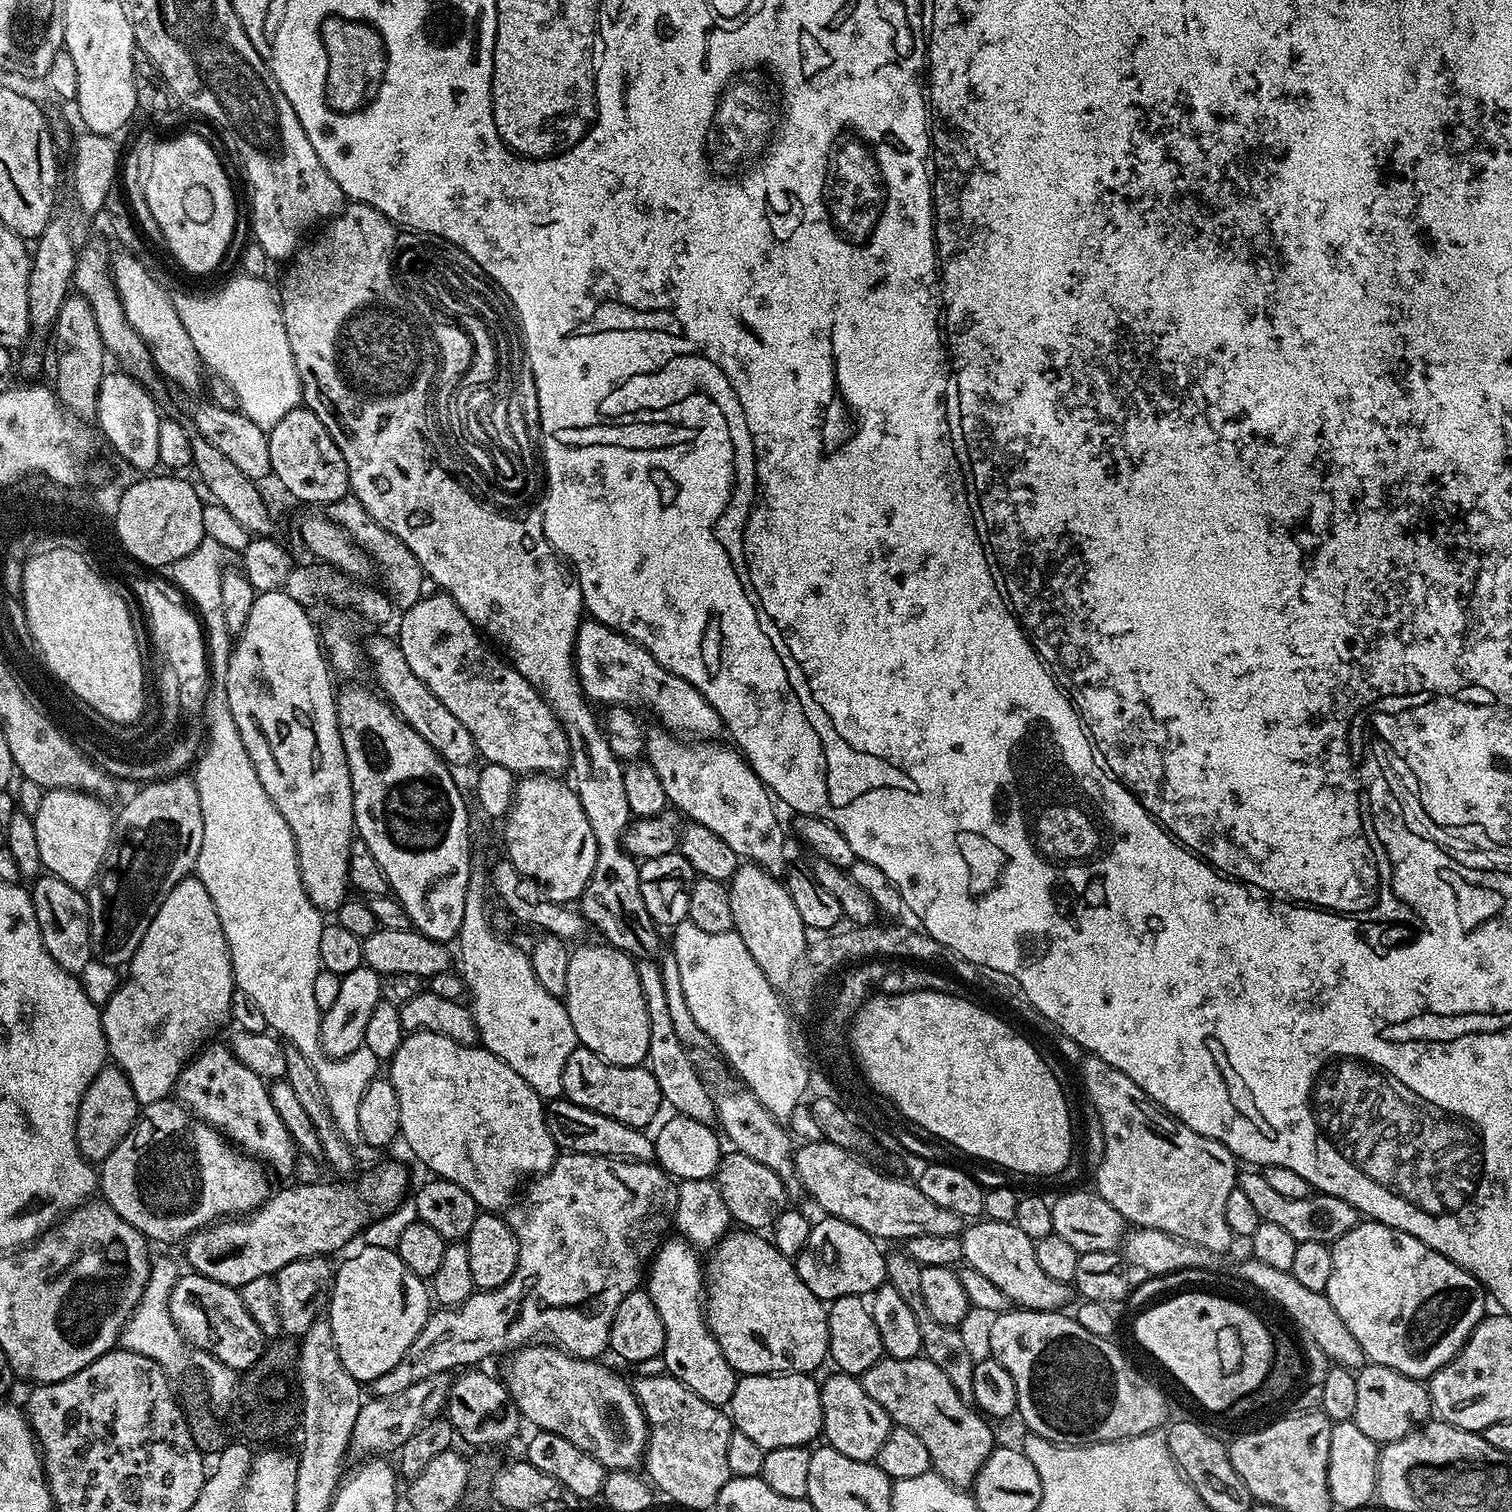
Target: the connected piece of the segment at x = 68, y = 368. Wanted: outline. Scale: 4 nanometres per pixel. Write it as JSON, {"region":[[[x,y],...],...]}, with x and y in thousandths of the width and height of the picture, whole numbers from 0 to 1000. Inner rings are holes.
{"region":[[[46,194],[41,200],[41,205],[38,205],[38,210],[36,215],[37,220],[37,230],[40,236],[37,238],[37,254],[36,259],[40,267],[46,272],[54,276],[61,276],[63,274],[65,266],[65,255],[70,245],[70,233],[67,221],[65,221],[65,212],[62,210],[62,205],[60,200],[52,194]]]}

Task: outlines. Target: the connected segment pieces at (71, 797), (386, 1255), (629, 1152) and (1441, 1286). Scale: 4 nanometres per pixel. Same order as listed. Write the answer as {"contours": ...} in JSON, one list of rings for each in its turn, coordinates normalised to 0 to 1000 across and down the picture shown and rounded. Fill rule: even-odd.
{"contours":[[[[36,521],[29,524],[29,532],[25,533],[24,539],[21,540],[22,552],[25,554],[25,565],[28,565],[30,577],[41,581],[46,586],[54,589],[58,588],[66,577],[66,572],[69,571],[69,565],[74,557],[75,538],[68,528],[61,526],[59,524],[50,524],[46,521]]],[[[250,824],[239,825],[239,828],[235,828],[228,837],[222,839],[220,845],[220,851],[218,853],[218,859],[216,862],[216,871],[218,877],[220,878],[221,890],[223,891],[224,897],[226,899],[226,903],[231,907],[231,909],[237,914],[245,914],[251,911],[253,909],[255,909],[261,903],[263,903],[263,901],[266,898],[266,896],[269,896],[269,893],[271,893],[271,890],[274,888],[274,885],[276,885],[276,882],[279,880],[279,877],[282,874],[284,870],[284,864],[283,865],[283,860],[284,862],[284,852],[278,845],[274,844],[269,837],[269,835],[266,835],[266,832],[263,829],[261,825],[251,825]]],[[[363,727],[360,739],[368,760],[373,762],[384,762],[394,765],[405,765],[407,767],[427,769],[431,768],[434,764],[432,752],[427,747],[417,746],[406,739],[401,739],[401,737],[388,734],[388,731],[382,731],[376,728]]],[[[900,808],[888,816],[888,819],[880,823],[880,827],[881,839],[877,855],[880,864],[882,864],[888,874],[893,877],[893,882],[898,885],[907,901],[921,905],[936,913],[946,911],[965,896],[978,874],[983,870],[981,851],[970,840],[959,835],[959,832],[951,829],[951,827],[946,827],[943,821],[927,813],[909,808]]]]}

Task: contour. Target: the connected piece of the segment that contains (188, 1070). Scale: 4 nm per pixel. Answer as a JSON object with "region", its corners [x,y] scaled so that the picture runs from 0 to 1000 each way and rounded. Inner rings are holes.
{"region":[[[150,690],[140,690],[130,695],[120,708],[115,720],[116,727],[128,738],[148,749],[162,765],[172,768],[185,778],[192,777],[196,772],[197,760],[189,745],[187,745],[181,729],[179,729],[177,717],[165,705],[160,704]]]}

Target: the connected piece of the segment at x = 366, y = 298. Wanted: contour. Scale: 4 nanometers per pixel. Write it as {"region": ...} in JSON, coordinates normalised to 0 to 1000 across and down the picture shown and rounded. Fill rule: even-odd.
{"region":[[[233,134],[228,137],[223,143],[220,143],[219,146],[216,146],[214,149],[213,153],[214,154],[207,161],[202,161],[196,169],[192,170],[192,174],[190,175],[190,177],[191,176],[190,181],[188,183],[188,188],[185,188],[184,190],[184,198],[188,204],[189,224],[192,224],[192,231],[194,234],[194,242],[197,245],[200,267],[208,274],[210,274],[213,282],[216,282],[216,284],[218,284],[218,290],[221,290],[224,298],[226,298],[226,303],[229,303],[229,308],[230,309],[230,321],[232,327],[235,328],[237,332],[239,332],[239,335],[242,335],[245,343],[247,343],[247,345],[250,345],[250,348],[253,348],[258,353],[263,354],[269,361],[271,361],[274,369],[276,369],[280,380],[282,383],[284,381],[291,388],[289,390],[292,392],[299,394],[302,400],[306,403],[306,406],[308,406],[308,409],[311,409],[323,424],[325,423],[327,425],[331,426],[336,431],[335,434],[339,442],[344,440],[344,435],[347,435],[345,430],[349,429],[349,426],[360,425],[360,434],[354,435],[354,437],[357,437],[357,439],[354,439],[354,440],[360,440],[360,448],[354,448],[354,446],[351,446],[352,443],[344,445],[345,448],[350,450],[355,458],[359,460],[360,464],[367,471],[368,474],[370,476],[370,479],[373,481],[373,485],[376,489],[377,514],[378,513],[377,520],[381,523],[382,530],[385,530],[385,536],[388,536],[388,541],[390,541],[390,549],[393,549],[393,554],[394,555],[393,578],[390,578],[390,583],[388,583],[388,589],[385,589],[382,596],[382,603],[391,613],[392,611],[399,618],[397,620],[405,626],[410,627],[421,636],[436,633],[438,616],[430,607],[430,602],[427,602],[427,597],[425,597],[425,589],[422,586],[423,571],[416,566],[411,560],[413,550],[415,548],[418,540],[417,533],[414,530],[413,505],[407,501],[406,496],[403,496],[397,477],[396,474],[392,472],[392,468],[386,457],[384,456],[384,449],[381,448],[381,440],[380,438],[381,418],[383,417],[385,408],[388,405],[384,384],[382,383],[374,371],[369,370],[368,364],[361,356],[359,338],[356,337],[349,341],[349,344],[333,344],[323,339],[320,339],[319,336],[310,330],[307,325],[304,325],[304,323],[302,323],[302,320],[299,320],[299,317],[296,317],[296,315],[294,315],[294,312],[291,312],[291,310],[288,307],[289,303],[283,304],[283,302],[280,302],[280,299],[286,299],[286,294],[283,294],[283,282],[280,278],[280,262],[283,262],[283,249],[286,249],[286,228],[283,228],[279,216],[276,216],[276,210],[274,210],[272,201],[270,201],[270,193],[267,193],[267,188],[260,184],[262,181],[262,179],[259,178],[259,173],[261,165],[263,163],[263,159],[262,159],[263,149],[256,146],[253,141],[247,139],[245,136]]]}

